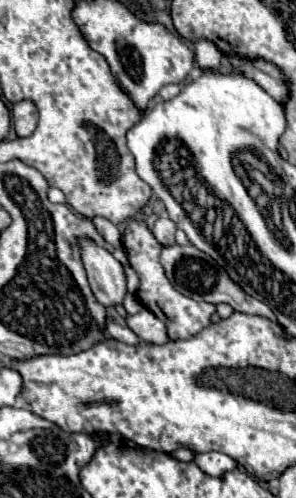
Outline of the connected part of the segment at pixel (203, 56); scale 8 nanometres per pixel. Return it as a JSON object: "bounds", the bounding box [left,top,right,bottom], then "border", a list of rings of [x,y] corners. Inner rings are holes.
{"bounds":[194,40,222,72],"border":[[[198,40],[198,42],[194,44],[194,50],[196,50],[198,66],[200,66],[202,70],[214,72],[214,70],[218,68],[218,64],[220,64],[220,60],[222,60],[222,52],[220,52],[214,44],[210,44],[208,40]]]}

